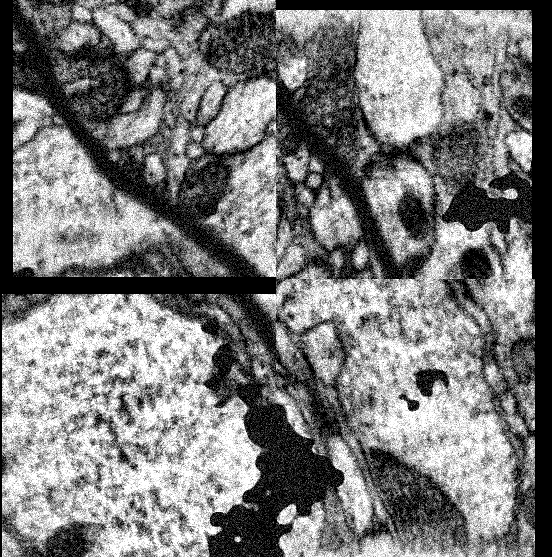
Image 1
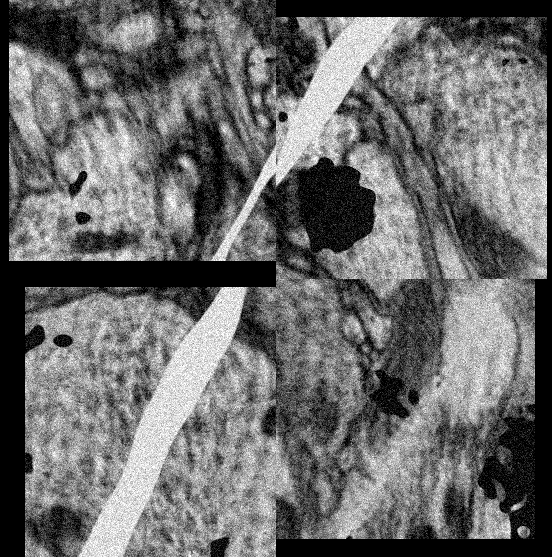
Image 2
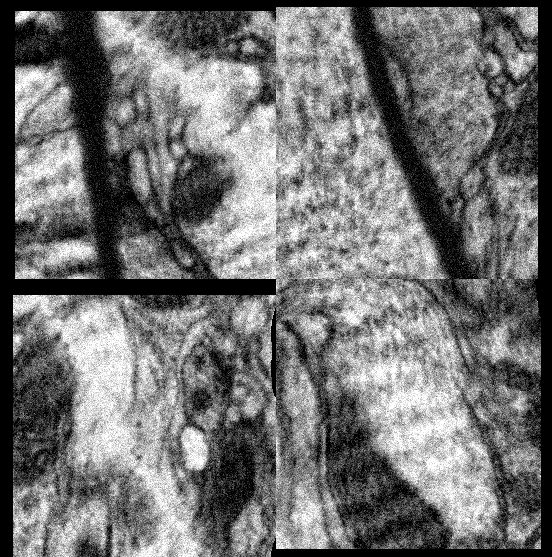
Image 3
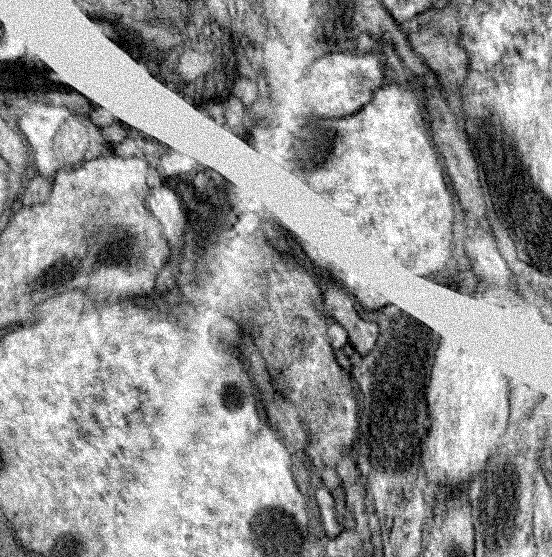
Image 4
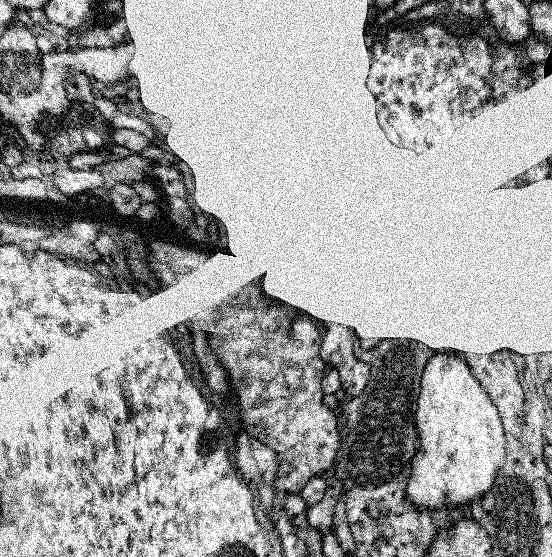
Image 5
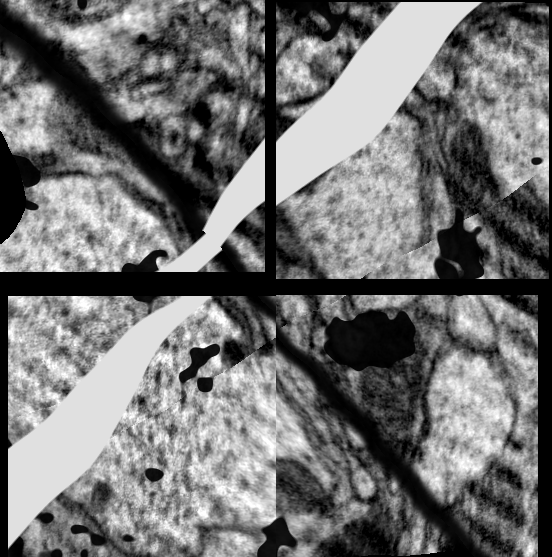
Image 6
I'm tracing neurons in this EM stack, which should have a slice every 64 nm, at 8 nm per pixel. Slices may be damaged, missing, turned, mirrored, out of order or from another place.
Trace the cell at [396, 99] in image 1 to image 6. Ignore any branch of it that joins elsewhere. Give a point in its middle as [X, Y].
[467, 436]

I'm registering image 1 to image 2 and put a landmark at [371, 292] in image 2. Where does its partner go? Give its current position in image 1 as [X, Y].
[290, 35]

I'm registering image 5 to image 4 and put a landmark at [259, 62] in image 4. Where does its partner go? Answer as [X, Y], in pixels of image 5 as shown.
[138, 112]

